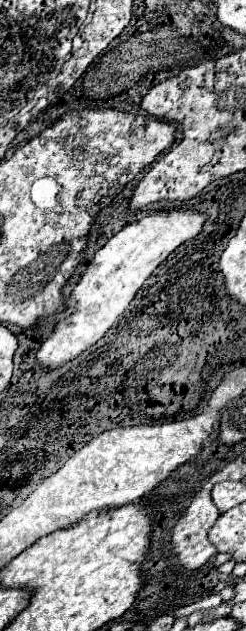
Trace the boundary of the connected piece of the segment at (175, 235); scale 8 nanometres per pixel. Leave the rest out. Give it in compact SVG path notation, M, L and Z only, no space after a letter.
M167 210L145 216L133 224L127 224L121 232L117 232L93 258L87 266L87 272L75 286L71 294L71 302L75 302L73 312L61 318L53 330L53 334L41 344L37 352L39 364L47 368L57 368L89 346L93 346L117 320L117 316L129 306L135 298L137 290L151 276L151 272L183 242L195 238L205 222L203 212L193 210Z

